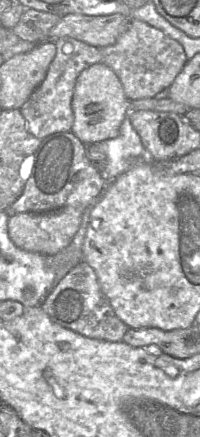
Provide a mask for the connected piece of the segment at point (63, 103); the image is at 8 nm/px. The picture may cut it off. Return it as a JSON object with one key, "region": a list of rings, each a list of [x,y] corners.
{"region":[[[61,37],[56,39],[54,44],[56,54],[45,79],[19,109],[27,123],[28,131],[41,140],[57,132],[71,131],[73,125],[71,101],[77,77],[84,69],[103,61],[100,48],[74,38]]]}

